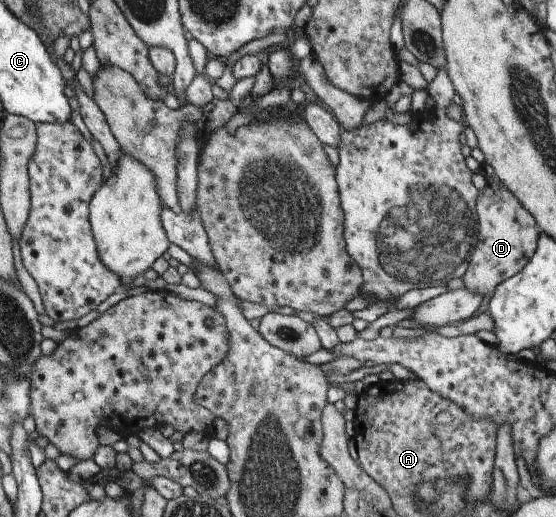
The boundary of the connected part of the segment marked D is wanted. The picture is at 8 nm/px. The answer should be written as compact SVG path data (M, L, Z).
M488 183L485 189L479 190L476 199L476 211L479 229L475 251L472 252L471 263L463 275L464 287L484 297L491 295L499 283L519 273L535 253L540 228L533 215L519 203L519 199L501 183Z

